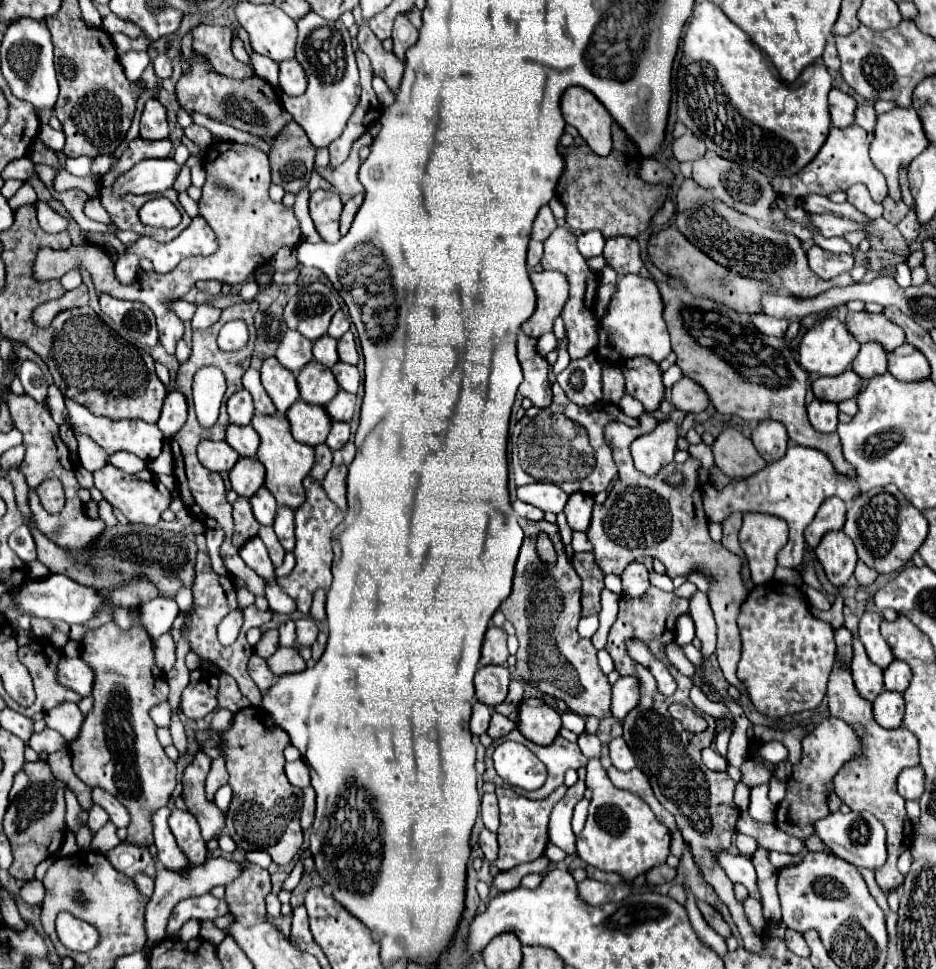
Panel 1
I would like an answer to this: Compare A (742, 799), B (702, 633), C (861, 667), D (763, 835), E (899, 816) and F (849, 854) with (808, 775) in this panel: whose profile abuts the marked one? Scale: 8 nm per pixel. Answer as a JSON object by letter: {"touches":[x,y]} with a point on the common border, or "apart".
{"A":"apart","B":"apart","C":"apart","D":{"touches":[787,831]},"E":{"touches":[858,737]},"F":{"touches":[817,819]}}

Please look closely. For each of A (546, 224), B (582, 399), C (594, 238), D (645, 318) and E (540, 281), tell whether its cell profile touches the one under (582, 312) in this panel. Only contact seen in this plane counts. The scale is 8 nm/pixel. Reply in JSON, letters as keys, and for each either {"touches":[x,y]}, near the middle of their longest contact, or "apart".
{"A":{"touches":[550,234]},"B":{"touches":[583,356]},"C":{"touches":[579,249]},"D":{"touches":[598,335]},"E":{"touches":[568,285]}}

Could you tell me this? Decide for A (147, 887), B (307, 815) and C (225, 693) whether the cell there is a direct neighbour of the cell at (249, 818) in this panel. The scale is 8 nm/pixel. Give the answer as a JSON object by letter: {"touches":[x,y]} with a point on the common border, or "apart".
{"A":"apart","B":{"touches":[300,811]},"C":{"touches":[242,708]}}

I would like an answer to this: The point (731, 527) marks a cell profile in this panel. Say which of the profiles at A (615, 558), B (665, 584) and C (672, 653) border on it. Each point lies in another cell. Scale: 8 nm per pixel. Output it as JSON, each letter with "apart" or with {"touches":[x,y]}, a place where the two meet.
{"A":{"touches":[733,552]},"B":"apart","C":"apart"}

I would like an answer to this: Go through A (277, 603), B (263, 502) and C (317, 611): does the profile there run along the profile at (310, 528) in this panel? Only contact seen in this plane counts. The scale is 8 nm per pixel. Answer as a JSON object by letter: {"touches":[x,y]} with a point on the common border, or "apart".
{"A":{"touches":[288,595]},"B":"apart","C":{"touches":[312,599]}}

